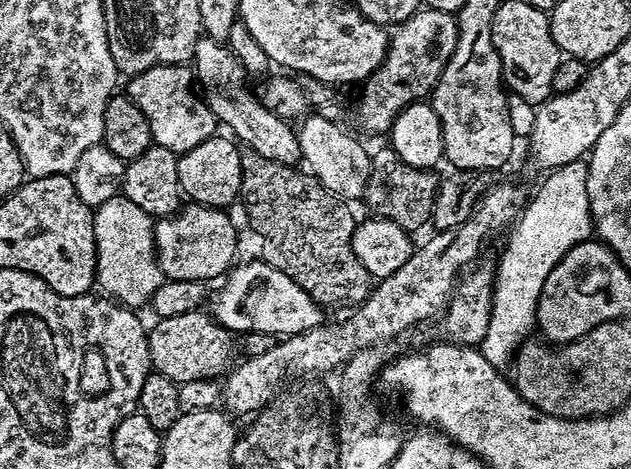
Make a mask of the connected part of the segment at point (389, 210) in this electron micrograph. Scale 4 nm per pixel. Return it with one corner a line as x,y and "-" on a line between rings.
389,145
374,150
370,158
370,175
363,196
364,202
367,201
368,207
372,210
370,212
378,218
395,221
410,233
415,233
415,230
425,223
427,225
433,213
440,176
430,168
407,165

